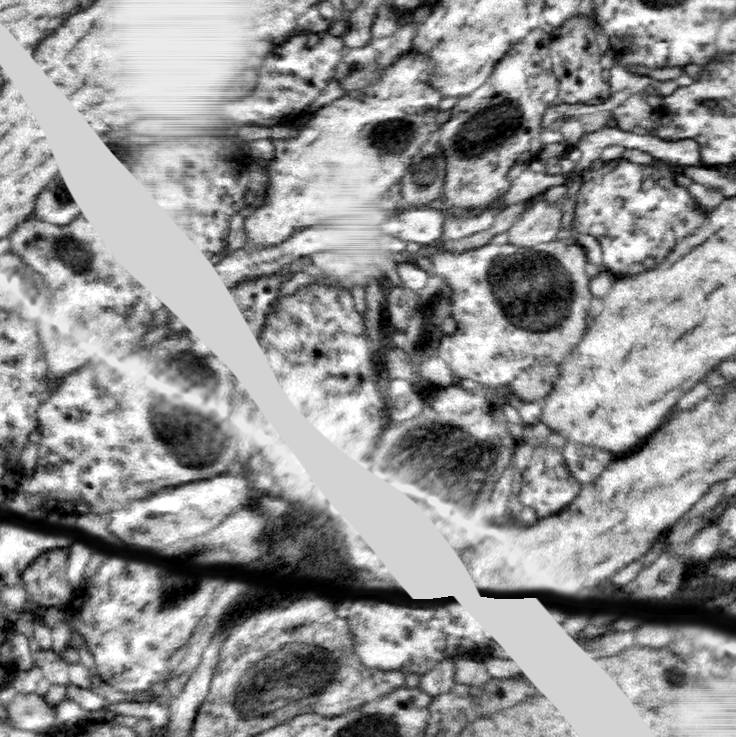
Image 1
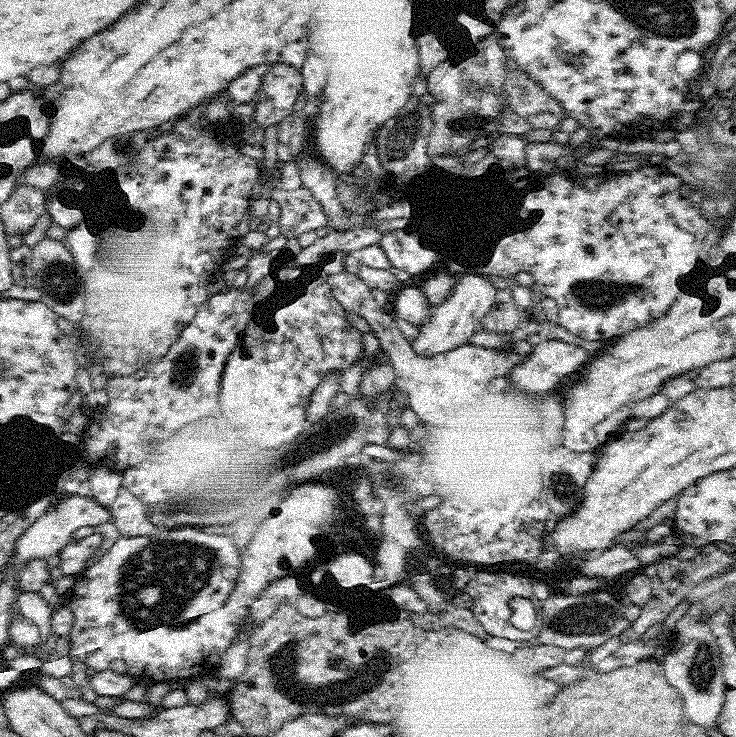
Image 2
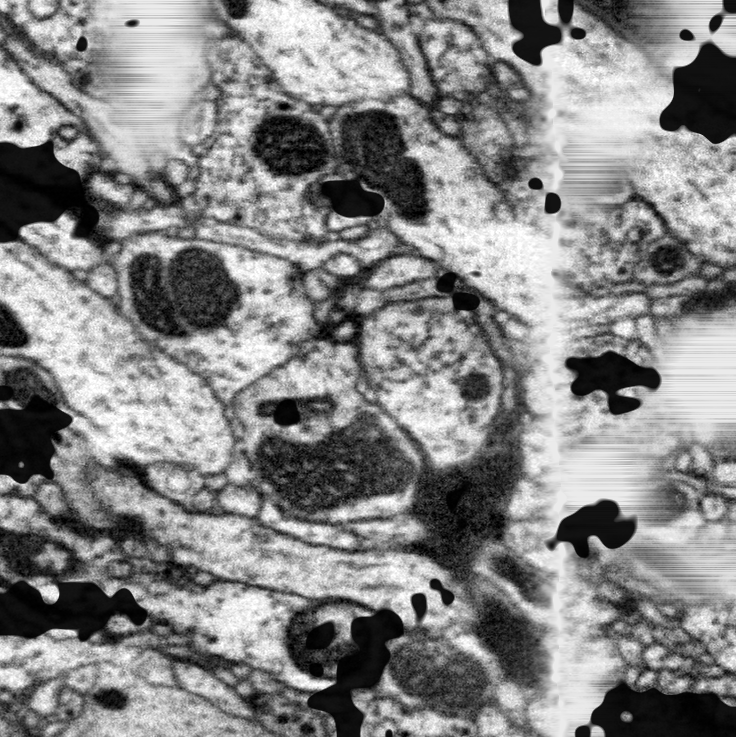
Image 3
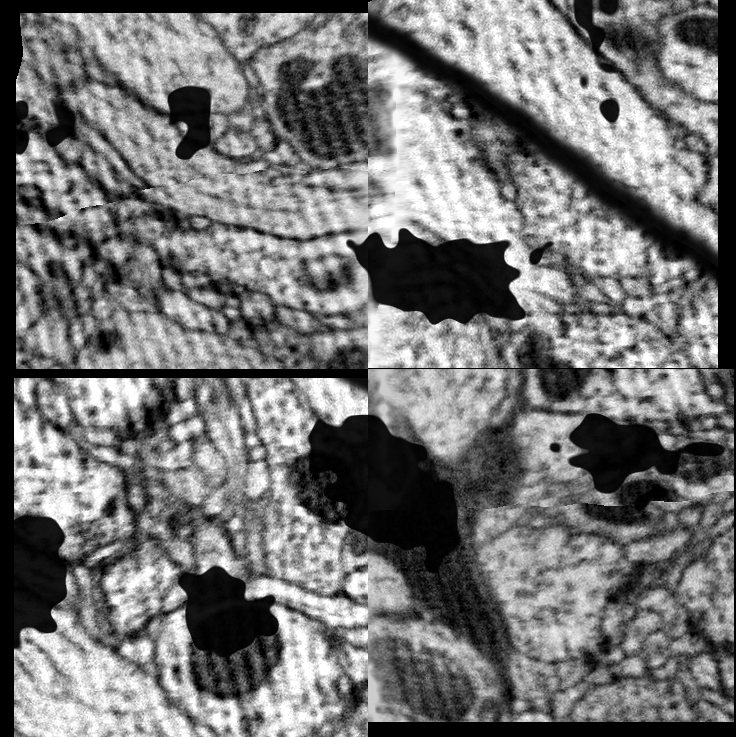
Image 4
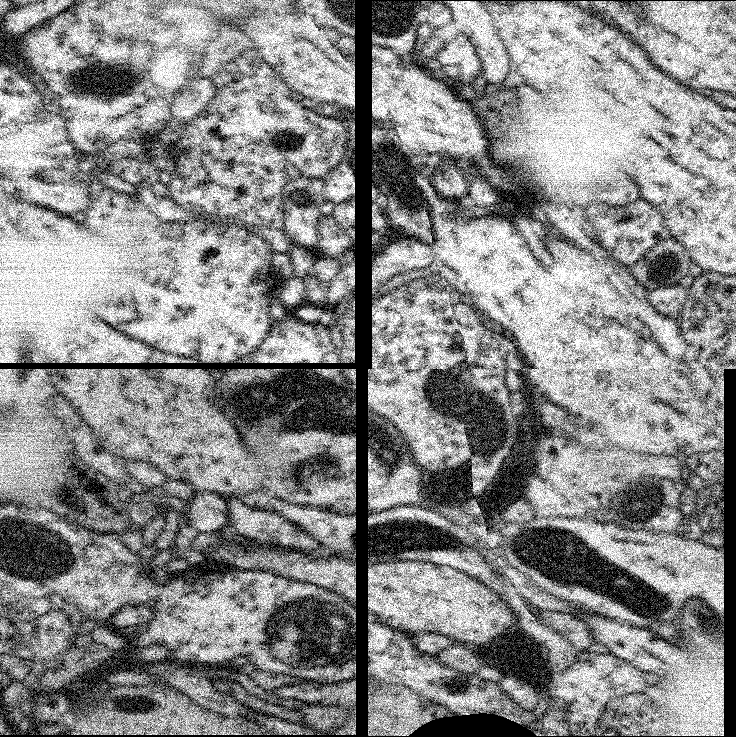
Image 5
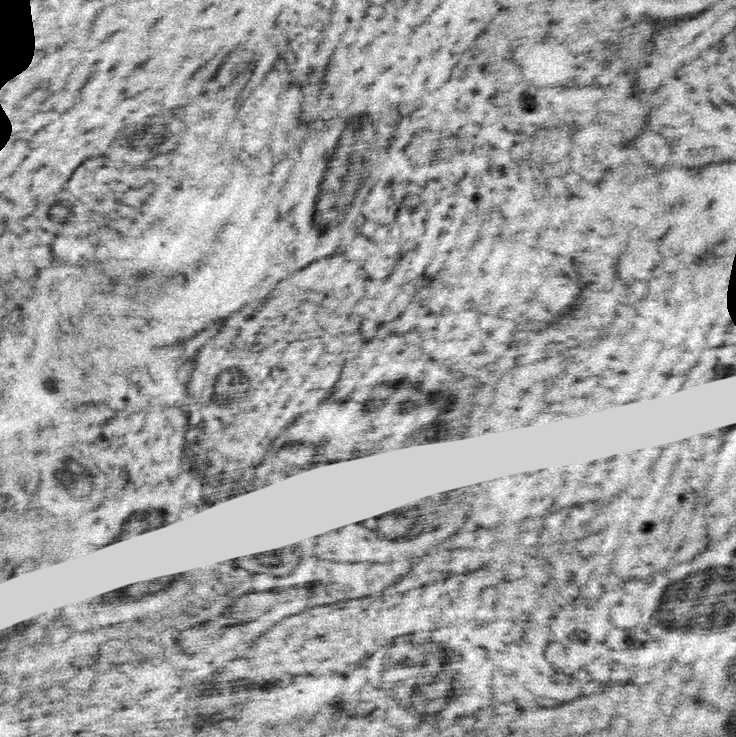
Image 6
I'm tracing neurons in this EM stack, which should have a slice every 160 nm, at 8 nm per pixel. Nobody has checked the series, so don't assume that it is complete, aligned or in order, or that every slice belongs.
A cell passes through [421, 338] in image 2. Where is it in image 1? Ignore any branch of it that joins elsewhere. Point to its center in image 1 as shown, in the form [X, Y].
[541, 224]

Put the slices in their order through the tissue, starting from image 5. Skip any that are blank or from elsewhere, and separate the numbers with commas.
5, 6, 3, 4, 1, 2

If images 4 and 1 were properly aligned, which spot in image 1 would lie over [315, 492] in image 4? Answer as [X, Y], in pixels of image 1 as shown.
[486, 147]

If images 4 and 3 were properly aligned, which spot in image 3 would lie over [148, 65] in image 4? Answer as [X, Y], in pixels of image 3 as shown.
[114, 408]

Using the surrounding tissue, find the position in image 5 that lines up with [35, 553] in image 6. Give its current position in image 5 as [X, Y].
[679, 579]

